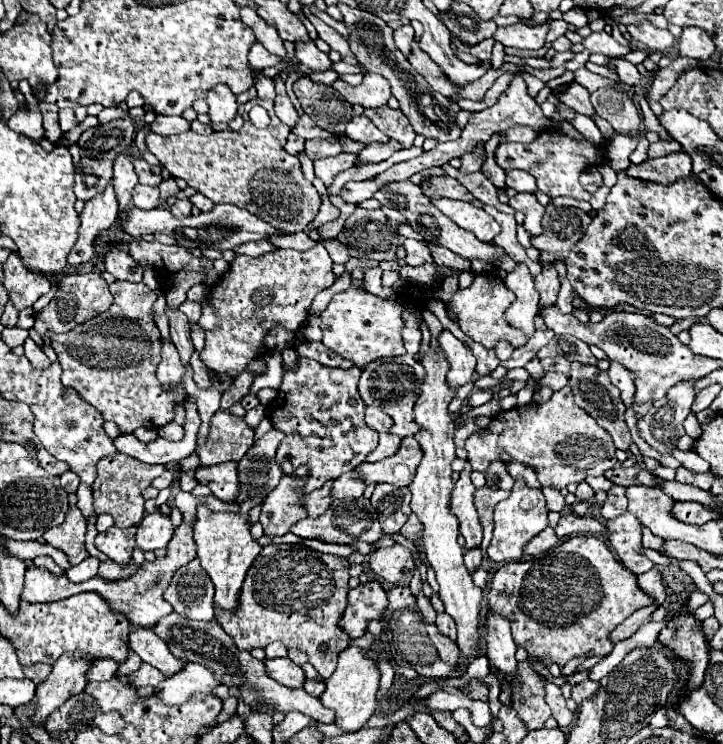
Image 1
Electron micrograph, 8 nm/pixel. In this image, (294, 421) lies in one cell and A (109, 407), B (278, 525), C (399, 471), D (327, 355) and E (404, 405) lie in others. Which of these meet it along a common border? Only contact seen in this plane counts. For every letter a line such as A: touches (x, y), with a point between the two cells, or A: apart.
A: apart
B: touches (303, 478)
C: touches (358, 465)
D: touches (325, 364)
E: touches (358, 389)

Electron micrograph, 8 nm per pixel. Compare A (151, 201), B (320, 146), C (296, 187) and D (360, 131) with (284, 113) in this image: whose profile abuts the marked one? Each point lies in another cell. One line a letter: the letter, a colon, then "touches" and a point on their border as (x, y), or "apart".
A: apart
B: apart
C: touches (279, 118)
D: apart

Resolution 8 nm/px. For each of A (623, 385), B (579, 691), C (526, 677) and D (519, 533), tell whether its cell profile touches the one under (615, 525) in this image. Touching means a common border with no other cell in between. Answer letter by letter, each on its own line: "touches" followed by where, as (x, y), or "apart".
A: apart
B: apart
C: touches (619, 558)
D: apart

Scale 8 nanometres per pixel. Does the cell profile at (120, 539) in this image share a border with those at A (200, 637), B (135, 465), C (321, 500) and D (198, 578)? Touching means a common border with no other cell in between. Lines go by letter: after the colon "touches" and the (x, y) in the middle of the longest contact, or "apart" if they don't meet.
A: apart
B: touches (125, 527)
C: apart
D: apart

